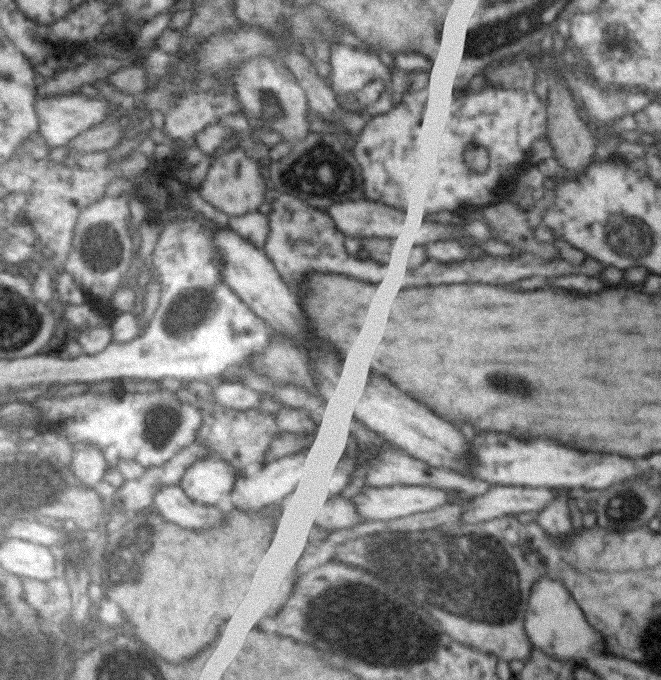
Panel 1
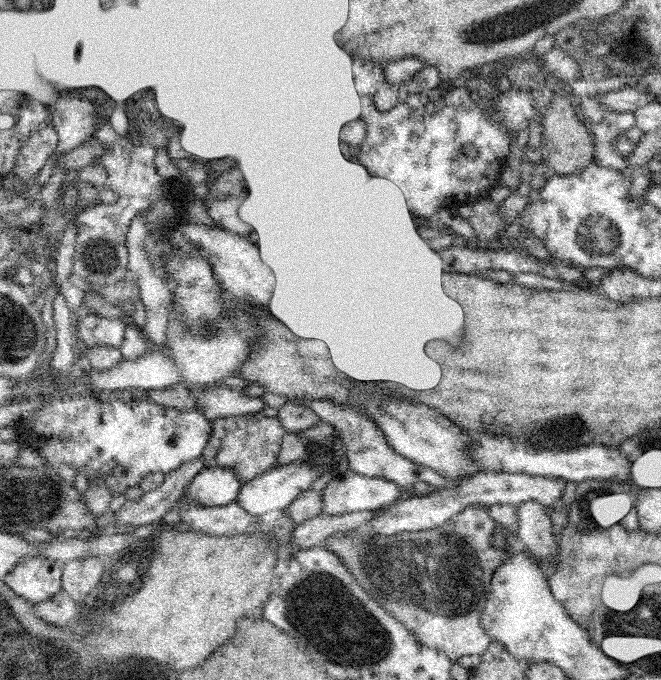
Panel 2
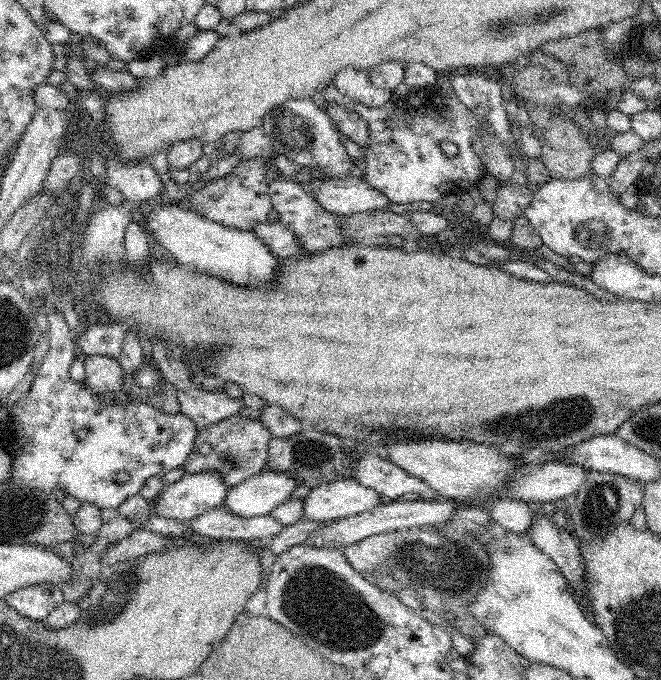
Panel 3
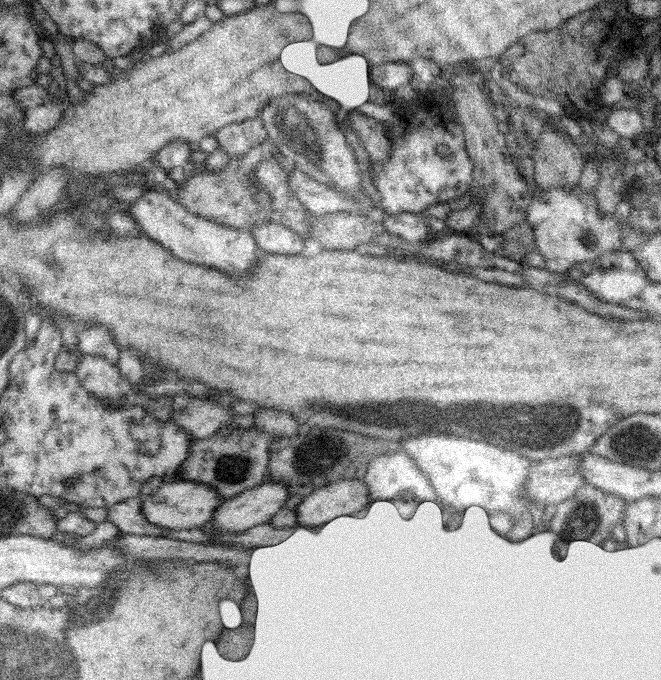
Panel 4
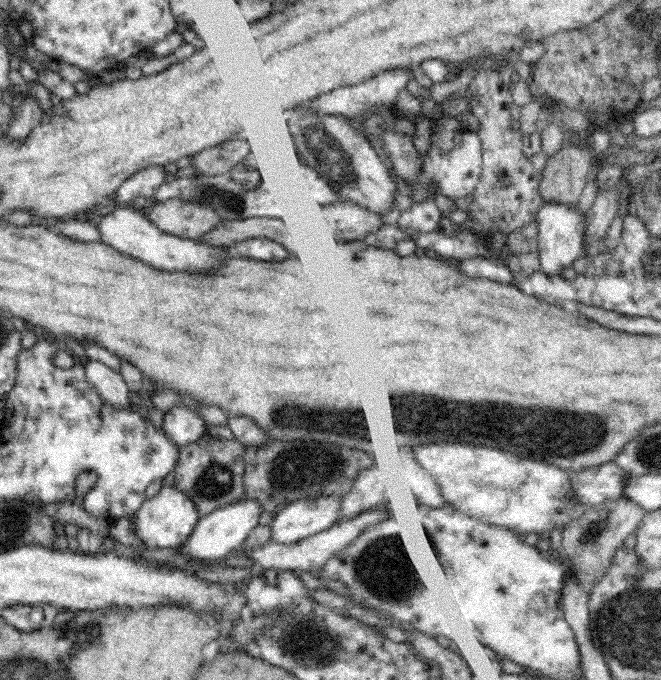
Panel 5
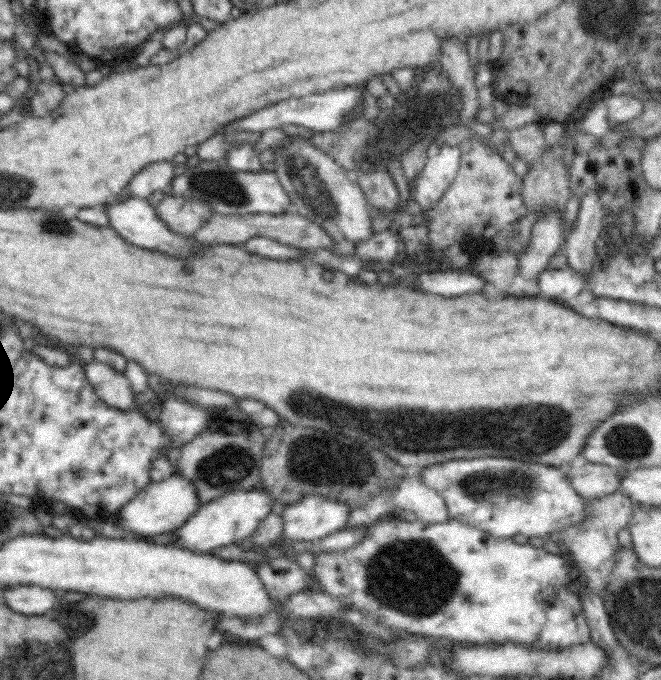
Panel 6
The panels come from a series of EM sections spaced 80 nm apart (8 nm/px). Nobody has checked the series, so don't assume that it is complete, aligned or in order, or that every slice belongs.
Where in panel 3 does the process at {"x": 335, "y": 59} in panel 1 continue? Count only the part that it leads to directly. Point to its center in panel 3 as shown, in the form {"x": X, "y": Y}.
{"x": 352, "y": 82}

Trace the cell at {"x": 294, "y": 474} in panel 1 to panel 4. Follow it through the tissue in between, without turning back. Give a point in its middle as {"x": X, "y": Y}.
{"x": 253, "y": 508}

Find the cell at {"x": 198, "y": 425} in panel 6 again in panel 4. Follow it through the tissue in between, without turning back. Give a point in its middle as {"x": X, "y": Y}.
{"x": 200, "y": 419}

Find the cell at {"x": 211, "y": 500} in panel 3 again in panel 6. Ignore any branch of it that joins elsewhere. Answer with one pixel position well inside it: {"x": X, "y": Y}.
{"x": 164, "y": 507}

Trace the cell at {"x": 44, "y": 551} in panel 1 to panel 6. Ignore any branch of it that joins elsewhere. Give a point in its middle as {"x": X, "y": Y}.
{"x": 31, "y": 601}

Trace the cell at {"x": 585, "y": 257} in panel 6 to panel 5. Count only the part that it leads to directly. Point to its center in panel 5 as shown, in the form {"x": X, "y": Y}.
{"x": 601, "y": 215}

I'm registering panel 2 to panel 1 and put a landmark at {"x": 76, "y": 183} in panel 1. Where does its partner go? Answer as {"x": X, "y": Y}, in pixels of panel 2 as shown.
{"x": 82, "y": 189}

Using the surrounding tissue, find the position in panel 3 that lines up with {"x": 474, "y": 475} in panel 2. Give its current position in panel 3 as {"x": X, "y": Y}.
{"x": 473, "y": 478}

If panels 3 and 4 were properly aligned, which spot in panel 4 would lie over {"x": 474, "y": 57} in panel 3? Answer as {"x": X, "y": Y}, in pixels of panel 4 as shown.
{"x": 479, "y": 52}

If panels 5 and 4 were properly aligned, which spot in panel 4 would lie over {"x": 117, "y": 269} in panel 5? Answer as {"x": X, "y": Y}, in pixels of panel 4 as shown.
{"x": 136, "y": 255}

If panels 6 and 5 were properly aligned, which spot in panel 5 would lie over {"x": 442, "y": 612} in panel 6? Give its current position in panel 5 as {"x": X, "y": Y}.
{"x": 420, "y": 607}

